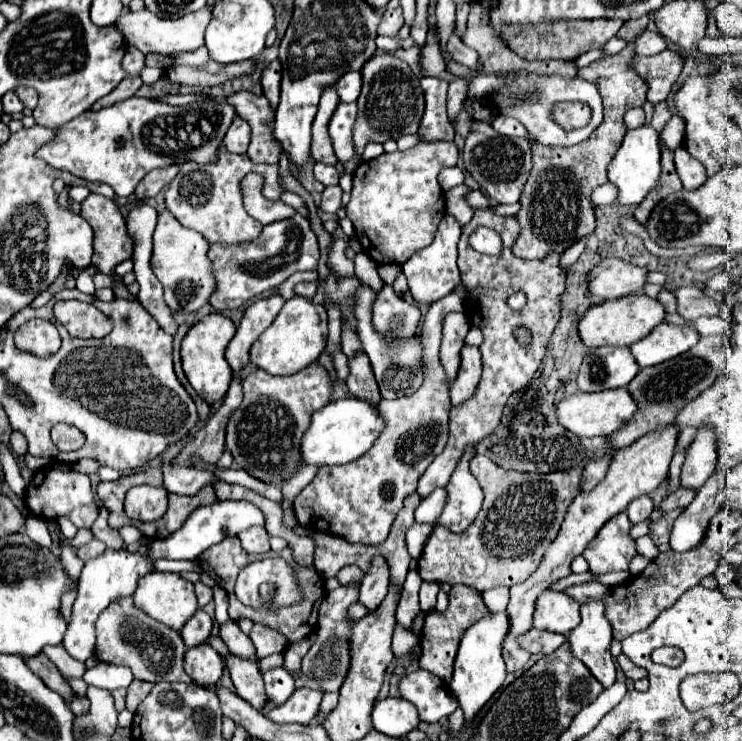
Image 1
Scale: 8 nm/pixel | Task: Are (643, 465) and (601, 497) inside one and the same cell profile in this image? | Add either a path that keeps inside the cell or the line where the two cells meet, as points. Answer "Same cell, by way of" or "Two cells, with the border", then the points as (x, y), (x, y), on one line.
Same cell, by way of (624, 479)

